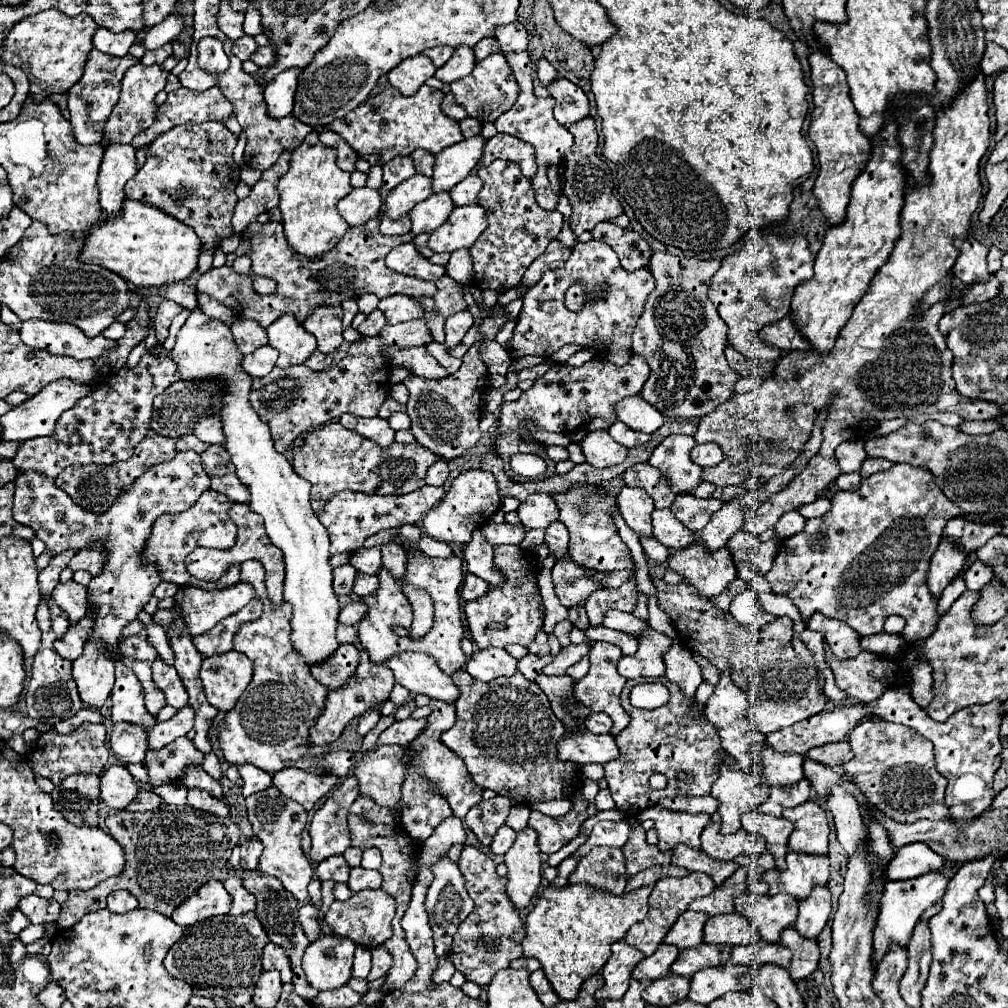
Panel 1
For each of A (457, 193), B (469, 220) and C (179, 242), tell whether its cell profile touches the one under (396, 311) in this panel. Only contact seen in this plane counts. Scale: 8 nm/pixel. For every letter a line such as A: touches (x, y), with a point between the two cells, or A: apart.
A: apart
B: apart
C: apart

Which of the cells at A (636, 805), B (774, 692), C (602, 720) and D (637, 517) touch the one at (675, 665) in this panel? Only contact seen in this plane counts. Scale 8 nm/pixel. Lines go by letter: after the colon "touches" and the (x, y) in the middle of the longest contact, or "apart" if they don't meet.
A: touches (679, 687)
B: touches (685, 648)
C: apart
D: apart

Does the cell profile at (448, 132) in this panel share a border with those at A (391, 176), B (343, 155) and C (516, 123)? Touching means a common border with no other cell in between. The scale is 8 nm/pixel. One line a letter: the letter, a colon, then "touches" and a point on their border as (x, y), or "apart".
A: touches (394, 157)
B: touches (350, 146)
C: apart

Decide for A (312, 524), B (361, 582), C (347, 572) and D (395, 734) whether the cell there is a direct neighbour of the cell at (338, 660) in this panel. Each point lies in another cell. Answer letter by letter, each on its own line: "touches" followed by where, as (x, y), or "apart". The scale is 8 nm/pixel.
A: touches (326, 657)
B: apart
C: apart
D: apart

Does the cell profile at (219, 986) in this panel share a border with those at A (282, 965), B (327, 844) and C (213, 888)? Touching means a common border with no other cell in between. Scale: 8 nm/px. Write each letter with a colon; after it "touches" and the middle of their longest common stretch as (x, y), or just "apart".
A: touches (261, 956)
B: apart
C: touches (206, 918)

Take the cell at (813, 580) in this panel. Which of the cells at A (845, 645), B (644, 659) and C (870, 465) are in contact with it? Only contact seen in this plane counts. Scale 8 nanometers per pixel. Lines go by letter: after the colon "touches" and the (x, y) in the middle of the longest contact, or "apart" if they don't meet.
A: touches (835, 618)
B: apart
C: touches (878, 472)

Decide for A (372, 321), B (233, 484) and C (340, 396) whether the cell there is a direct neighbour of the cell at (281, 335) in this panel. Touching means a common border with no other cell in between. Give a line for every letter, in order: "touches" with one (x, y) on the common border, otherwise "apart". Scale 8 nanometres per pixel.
A: apart
B: apart
C: touches (289, 366)

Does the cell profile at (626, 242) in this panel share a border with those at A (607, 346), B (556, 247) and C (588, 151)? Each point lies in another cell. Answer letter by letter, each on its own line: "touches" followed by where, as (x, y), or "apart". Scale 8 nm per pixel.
A: touches (618, 257)
B: apart
C: touches (601, 222)

